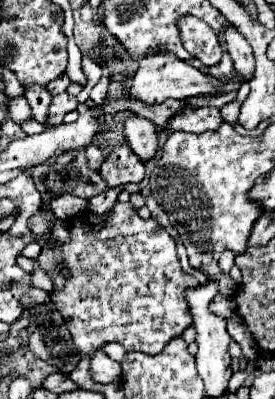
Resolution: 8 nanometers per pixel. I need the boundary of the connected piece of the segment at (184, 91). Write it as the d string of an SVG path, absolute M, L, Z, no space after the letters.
M156 50L156 52L146 54L140 60L140 68L138 68L136 80L132 84L132 98L140 98L146 104L160 104L160 102L164 102L168 98L182 100L182 98L200 96L200 94L214 94L214 96L218 96L218 94L234 92L242 82L244 82L244 76L238 74L238 72L232 74L230 78L226 78L226 80L218 80L218 78L214 78L210 74L200 72L192 64L188 64L186 60L180 60L178 56L174 56L168 50Z

